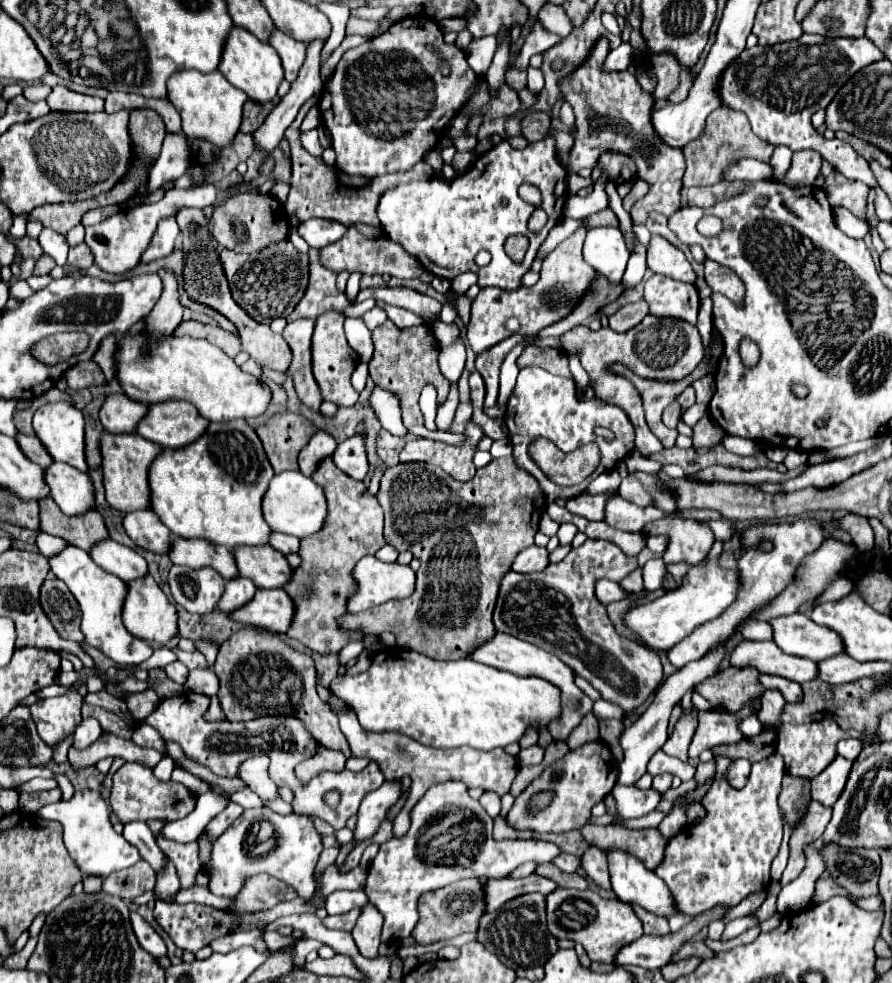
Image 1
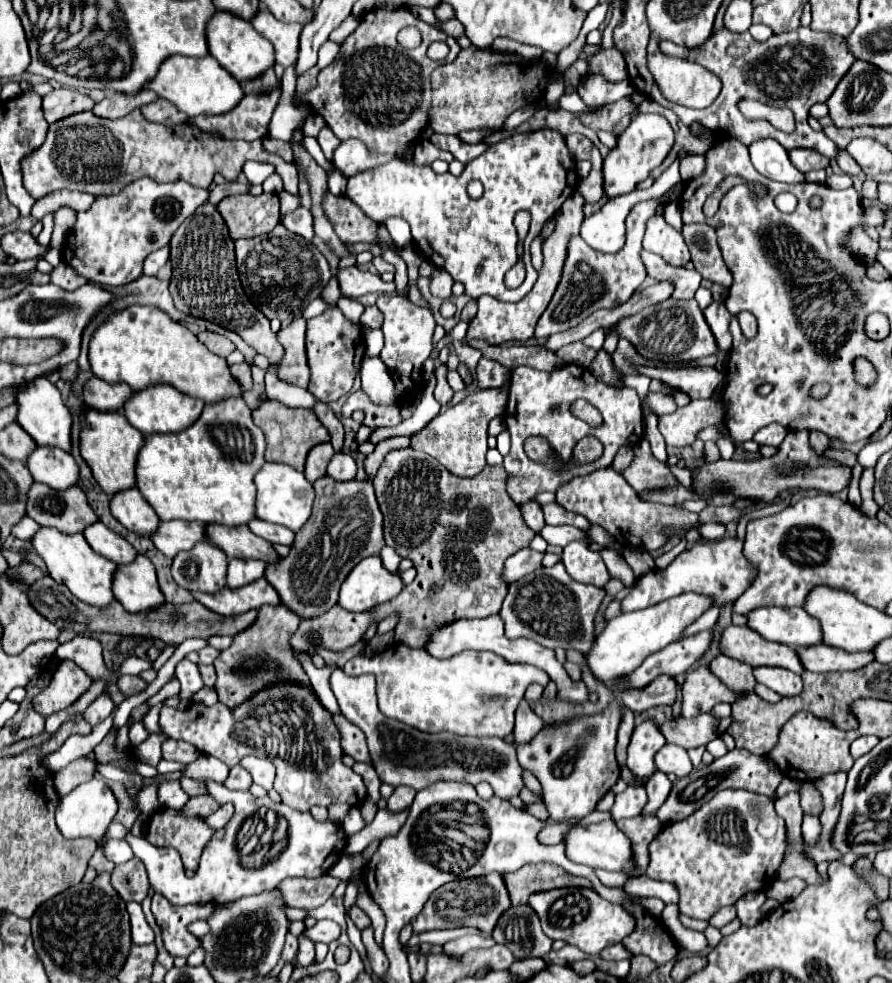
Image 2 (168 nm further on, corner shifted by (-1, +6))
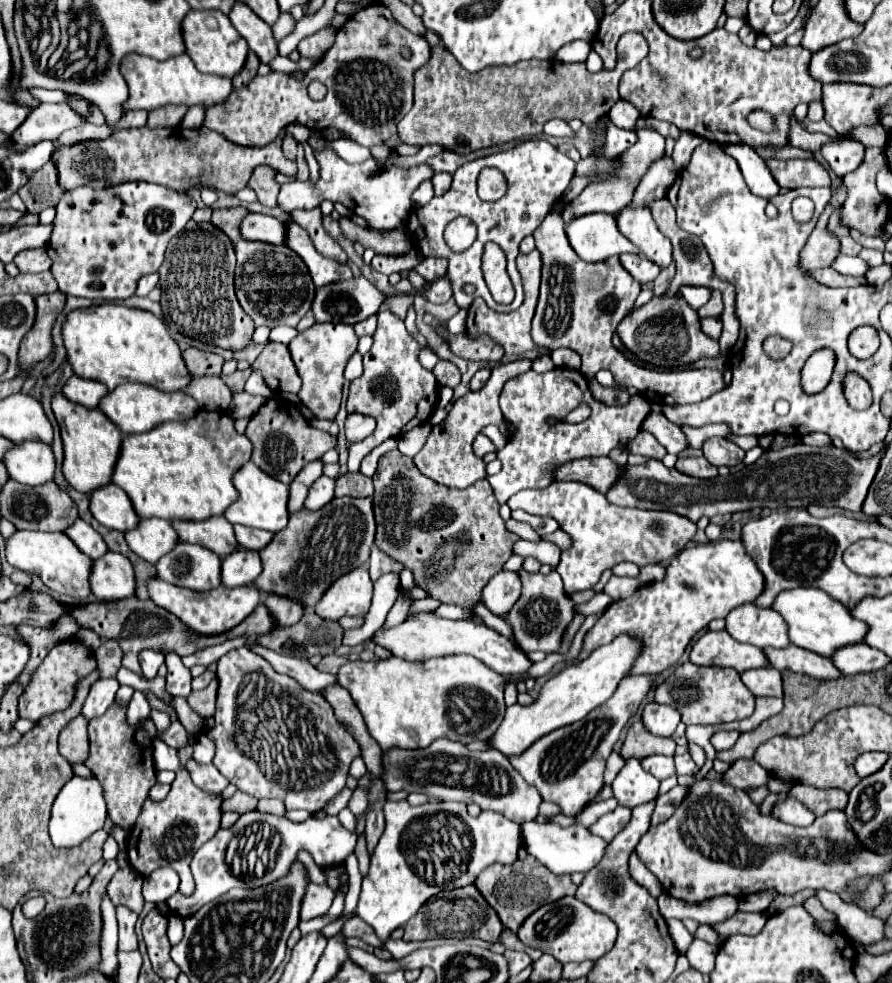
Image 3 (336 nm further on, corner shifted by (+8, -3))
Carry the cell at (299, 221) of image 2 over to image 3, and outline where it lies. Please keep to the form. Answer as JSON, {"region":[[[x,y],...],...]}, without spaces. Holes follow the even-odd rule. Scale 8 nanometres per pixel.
{"region":[[[247,214],[241,224],[243,240],[285,244],[285,222],[269,214]]]}

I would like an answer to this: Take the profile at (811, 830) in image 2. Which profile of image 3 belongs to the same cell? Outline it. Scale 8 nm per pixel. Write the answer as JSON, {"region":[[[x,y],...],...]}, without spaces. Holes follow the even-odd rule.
{"region":[[[791,796],[773,808],[773,816],[779,818],[781,822],[789,822],[793,826],[809,826],[815,820],[815,816],[801,802],[797,802]]]}

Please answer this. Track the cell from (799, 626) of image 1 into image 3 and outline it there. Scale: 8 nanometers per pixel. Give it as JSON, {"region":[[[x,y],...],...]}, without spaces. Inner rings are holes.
{"region":[[[743,604],[731,610],[725,622],[727,632],[737,642],[753,644],[757,648],[787,648],[791,644],[787,624],[773,608]]]}

